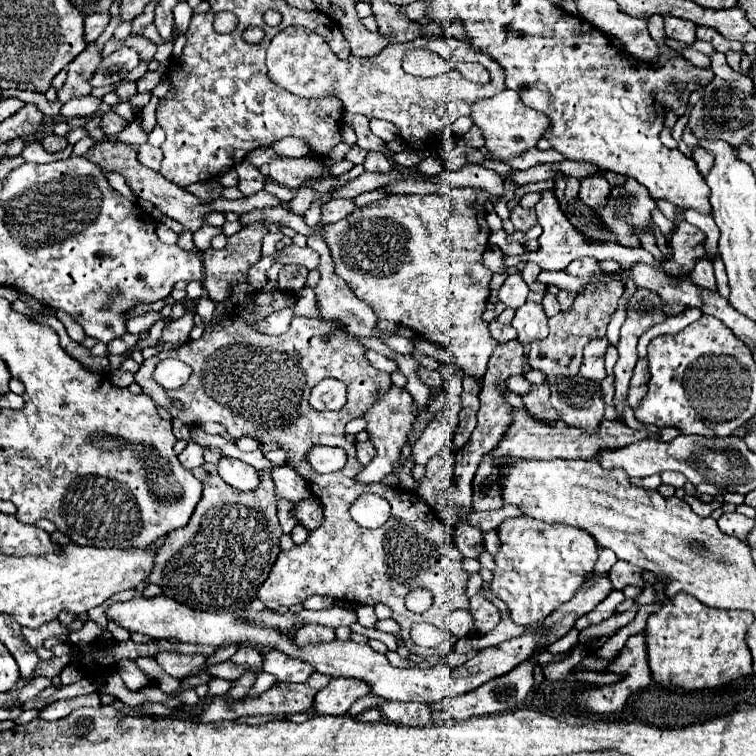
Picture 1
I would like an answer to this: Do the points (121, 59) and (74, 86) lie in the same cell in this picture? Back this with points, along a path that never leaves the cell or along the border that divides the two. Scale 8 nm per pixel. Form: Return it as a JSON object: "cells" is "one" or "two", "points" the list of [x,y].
{"cells":"two","points":[[93,87],[91,85],[92,78],[94,77],[94,74],[96,73],[96,70],[98,69],[98,66],[100,65],[100,62],[103,59]]}

